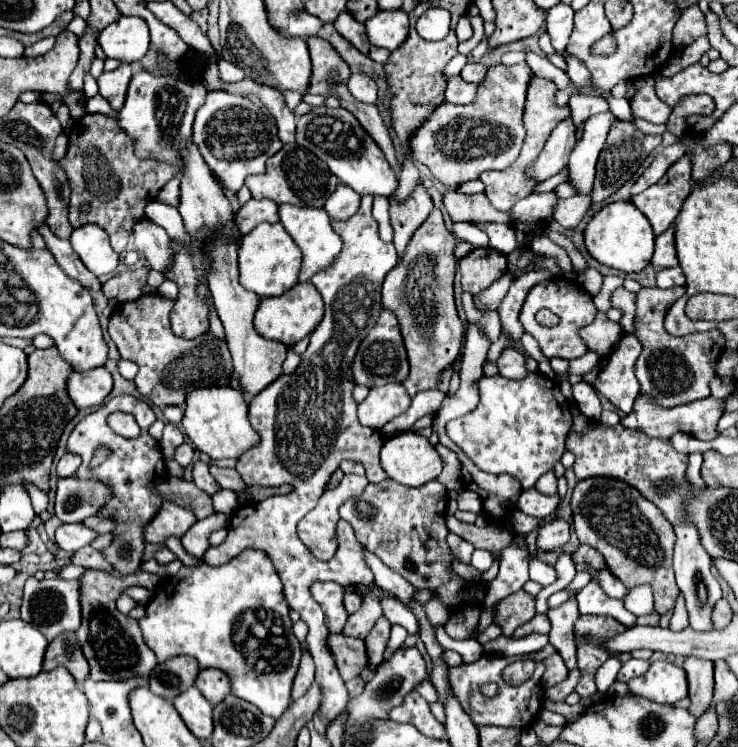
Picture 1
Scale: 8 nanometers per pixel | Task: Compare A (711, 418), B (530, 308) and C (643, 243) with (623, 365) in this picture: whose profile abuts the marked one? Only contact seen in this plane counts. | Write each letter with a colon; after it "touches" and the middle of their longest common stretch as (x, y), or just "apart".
A: touches (633, 405)
B: apart
C: apart

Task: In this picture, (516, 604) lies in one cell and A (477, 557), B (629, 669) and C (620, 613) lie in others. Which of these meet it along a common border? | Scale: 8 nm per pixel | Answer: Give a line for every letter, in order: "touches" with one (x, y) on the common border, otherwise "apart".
A: apart
B: apart
C: apart

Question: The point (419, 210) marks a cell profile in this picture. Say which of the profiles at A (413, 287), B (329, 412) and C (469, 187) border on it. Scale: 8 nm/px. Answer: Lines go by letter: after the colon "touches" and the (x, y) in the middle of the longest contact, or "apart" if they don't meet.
A: touches (415, 232)
B: touches (396, 250)
C: apart

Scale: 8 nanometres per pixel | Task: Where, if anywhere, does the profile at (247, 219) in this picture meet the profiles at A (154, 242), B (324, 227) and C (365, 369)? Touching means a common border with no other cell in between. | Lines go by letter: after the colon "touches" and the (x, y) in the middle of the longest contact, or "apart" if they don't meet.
A: apart
B: touches (278, 214)
C: apart

